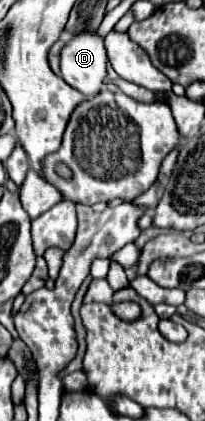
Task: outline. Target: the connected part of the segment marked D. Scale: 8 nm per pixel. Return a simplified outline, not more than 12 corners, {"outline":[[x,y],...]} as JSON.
{"outline":[[79,34],[61,52],[61,78],[89,98],[107,80],[97,34]]}

